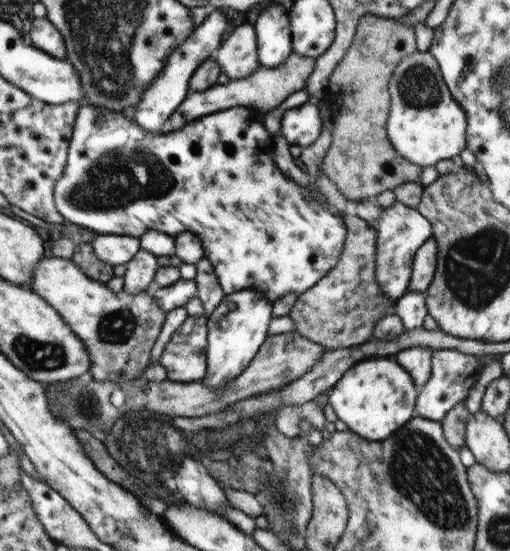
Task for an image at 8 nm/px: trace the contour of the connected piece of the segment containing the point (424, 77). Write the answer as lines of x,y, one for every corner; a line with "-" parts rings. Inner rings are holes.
416,51
403,58
390,77
390,111
387,118
387,135
392,146
413,165
434,166
440,160
458,156
467,147
467,116
458,106
443,79
438,61
429,52

